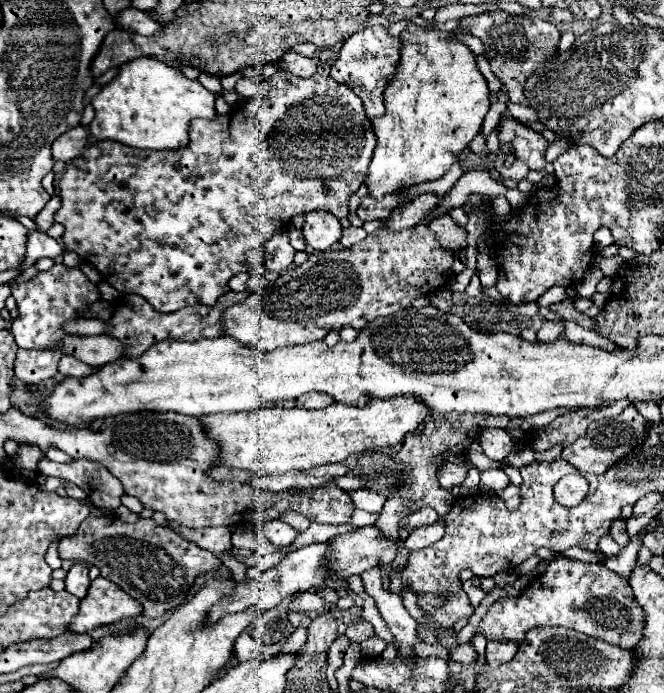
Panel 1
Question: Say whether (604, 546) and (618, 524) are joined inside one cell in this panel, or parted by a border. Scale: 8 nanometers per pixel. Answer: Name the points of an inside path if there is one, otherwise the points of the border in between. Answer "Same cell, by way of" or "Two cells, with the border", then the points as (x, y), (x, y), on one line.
Two cells, with the border (609, 533), (610, 536), (612, 536), (612, 538), (618, 543), (618, 546), (620, 546), (621, 549)

